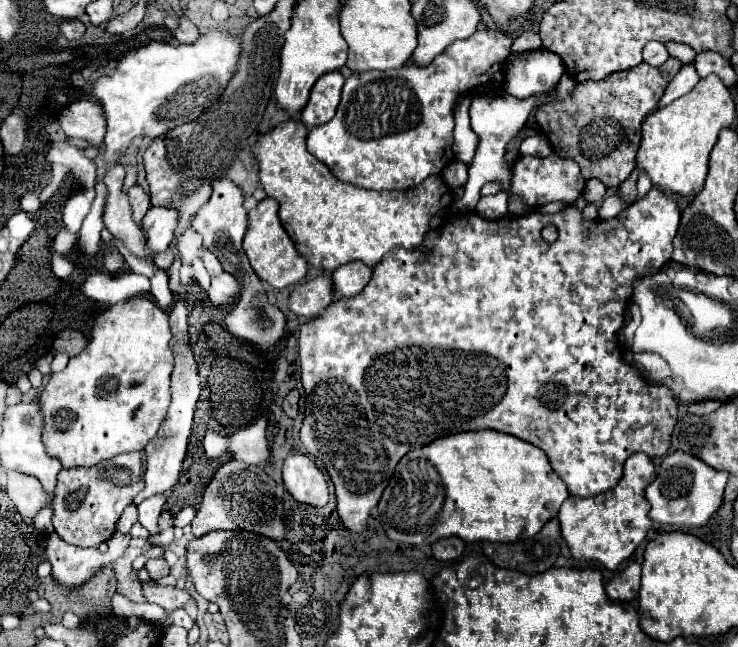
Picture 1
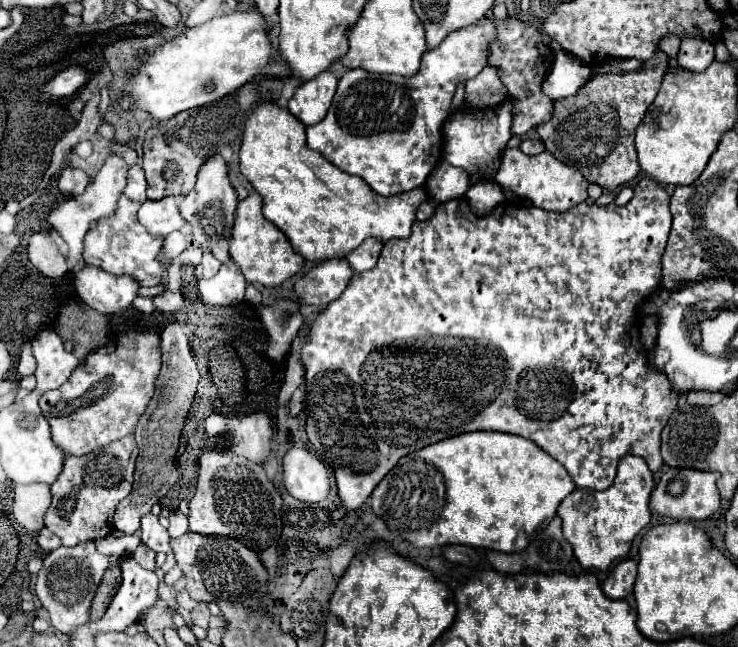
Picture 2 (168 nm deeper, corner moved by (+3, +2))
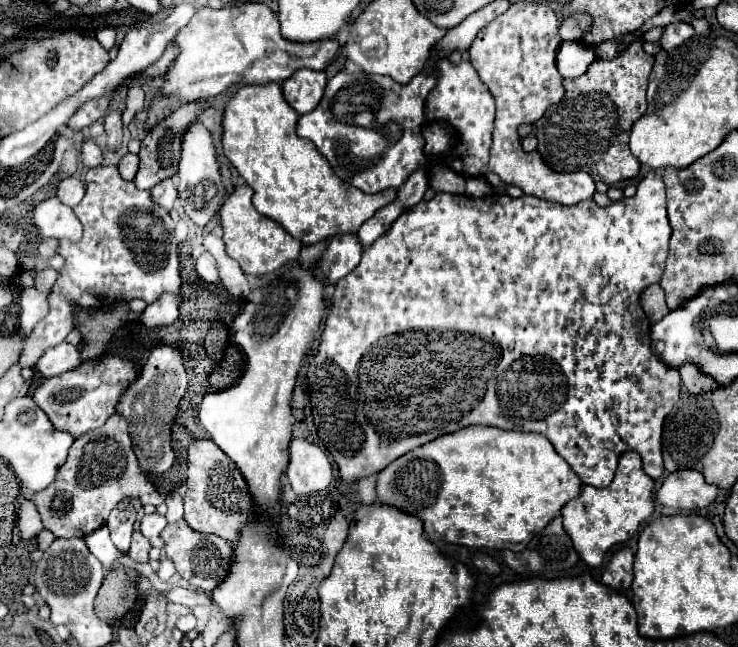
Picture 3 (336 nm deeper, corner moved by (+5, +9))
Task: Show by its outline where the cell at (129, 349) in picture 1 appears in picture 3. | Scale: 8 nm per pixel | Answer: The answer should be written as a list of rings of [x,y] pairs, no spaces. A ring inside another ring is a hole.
[[[104,355],[94,361],[84,361],[72,371],[46,379],[42,385],[36,387],[32,399],[48,415],[56,429],[68,431],[72,437],[80,437],[106,423],[112,411],[116,411],[120,395],[128,389],[132,381],[136,381],[136,377],[138,371],[132,361],[114,355]]]

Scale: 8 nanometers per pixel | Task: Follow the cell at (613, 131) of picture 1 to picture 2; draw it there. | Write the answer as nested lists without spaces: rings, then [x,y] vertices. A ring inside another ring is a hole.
[[[658,50],[634,74],[594,76],[582,86],[582,90],[578,90],[578,94],[556,100],[552,118],[536,126],[546,150],[564,164],[578,168],[588,182],[600,184],[610,192],[628,184],[640,170],[634,148],[636,126],[654,102],[668,68],[668,56]]]

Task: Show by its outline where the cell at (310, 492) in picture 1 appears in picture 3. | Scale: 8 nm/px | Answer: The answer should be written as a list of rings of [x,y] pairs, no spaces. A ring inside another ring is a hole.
[[[292,439],[286,475],[298,495],[322,491],[332,481],[332,465],[318,445],[306,439]]]

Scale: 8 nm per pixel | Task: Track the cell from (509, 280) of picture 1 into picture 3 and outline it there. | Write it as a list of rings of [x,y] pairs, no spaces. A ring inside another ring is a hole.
[[[648,173],[638,183],[638,191],[632,199],[608,207],[598,207],[592,199],[566,207],[534,195],[512,199],[496,193],[484,199],[472,199],[468,195],[438,193],[434,199],[420,201],[416,207],[400,215],[400,219],[396,219],[392,227],[372,243],[372,247],[364,249],[358,267],[336,283],[318,353],[308,367],[308,393],[314,425],[324,447],[334,455],[340,477],[346,483],[354,483],[360,477],[382,471],[394,459],[440,435],[456,433],[470,425],[488,425],[546,435],[556,453],[560,453],[576,475],[592,487],[608,487],[608,483],[612,483],[616,463],[626,451],[636,451],[642,457],[644,473],[654,481],[660,479],[664,475],[660,451],[662,423],[680,397],[680,375],[678,369],[668,367],[658,355],[654,355],[648,335],[650,321],[640,307],[640,295],[652,283],[660,283],[668,257],[668,239],[670,223],[666,215],[666,193],[664,183],[656,173]]]

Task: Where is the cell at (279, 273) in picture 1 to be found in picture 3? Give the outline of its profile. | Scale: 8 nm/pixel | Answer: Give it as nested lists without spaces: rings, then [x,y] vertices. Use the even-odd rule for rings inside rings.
[[[248,185],[234,189],[234,193],[230,193],[222,207],[220,207],[220,219],[222,219],[222,229],[224,229],[224,245],[226,245],[226,253],[238,261],[240,269],[246,275],[266,275],[276,271],[278,267],[296,261],[302,243],[298,239],[292,239],[292,235],[288,235],[288,231],[284,231],[284,227],[280,227],[280,223],[264,217],[262,213],[258,213],[252,205],[252,189]]]

